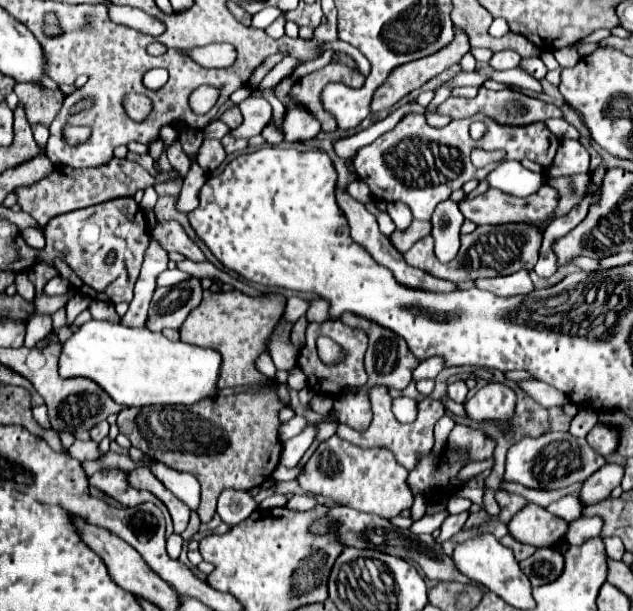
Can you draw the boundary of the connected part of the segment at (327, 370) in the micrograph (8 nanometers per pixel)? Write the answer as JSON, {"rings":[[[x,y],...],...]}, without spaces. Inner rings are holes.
{"rings":[[[324,321],[324,323],[310,323],[306,327],[306,345],[302,347],[300,355],[298,355],[298,365],[300,369],[306,373],[308,377],[308,387],[316,393],[328,393],[328,395],[334,395],[338,393],[338,389],[346,389],[346,387],[358,387],[358,385],[364,385],[368,375],[364,371],[364,353],[366,353],[366,345],[368,345],[368,339],[364,335],[364,331],[360,329],[350,329],[346,327],[342,321]],[[320,335],[326,335],[330,337],[332,341],[336,341],[344,355],[338,363],[332,363],[332,365],[326,365],[320,361],[318,357],[318,351],[316,351],[316,339]]]}

